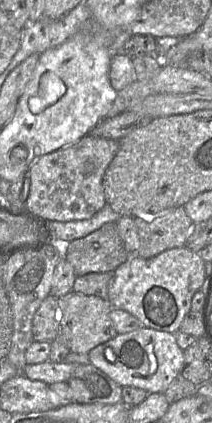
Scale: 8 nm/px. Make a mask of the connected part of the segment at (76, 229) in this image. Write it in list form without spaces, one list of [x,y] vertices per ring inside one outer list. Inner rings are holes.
[[[105,205],[104,208],[89,219],[68,222],[47,221],[47,223],[52,236],[51,241],[66,244],[74,239],[90,234],[105,223],[117,223],[120,217],[119,213],[115,212],[109,205]]]

